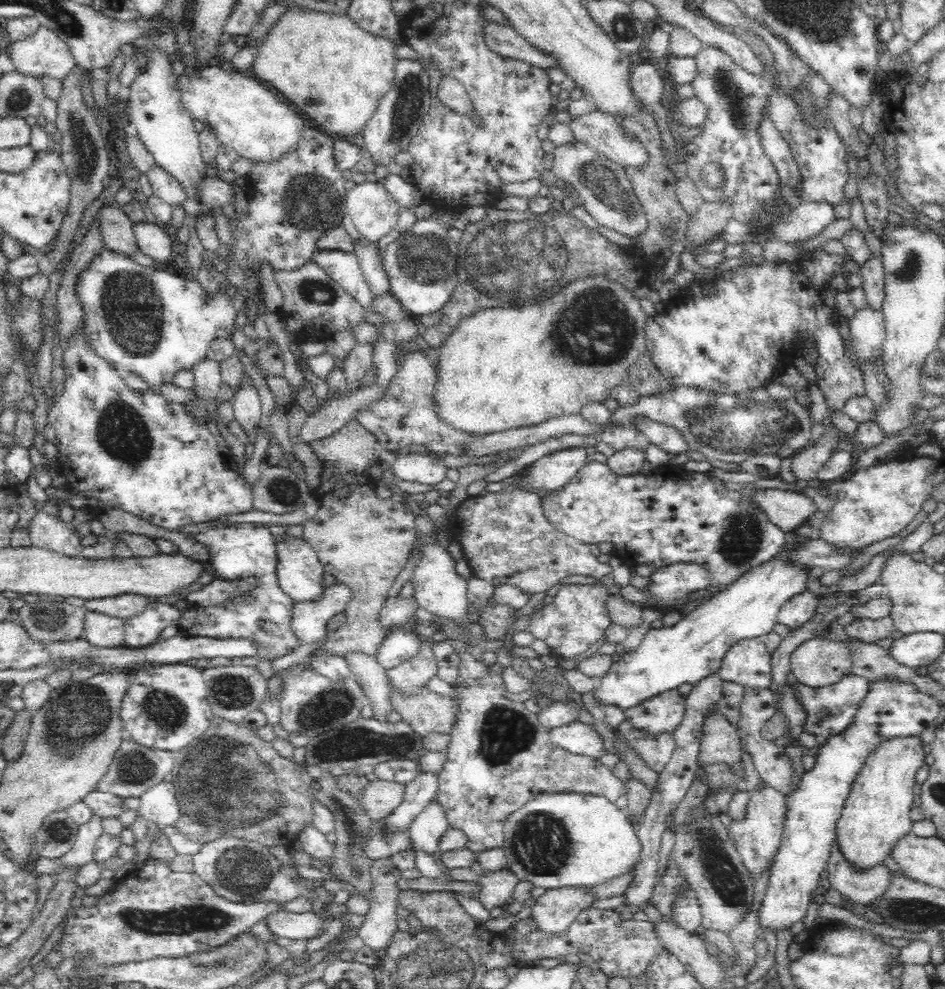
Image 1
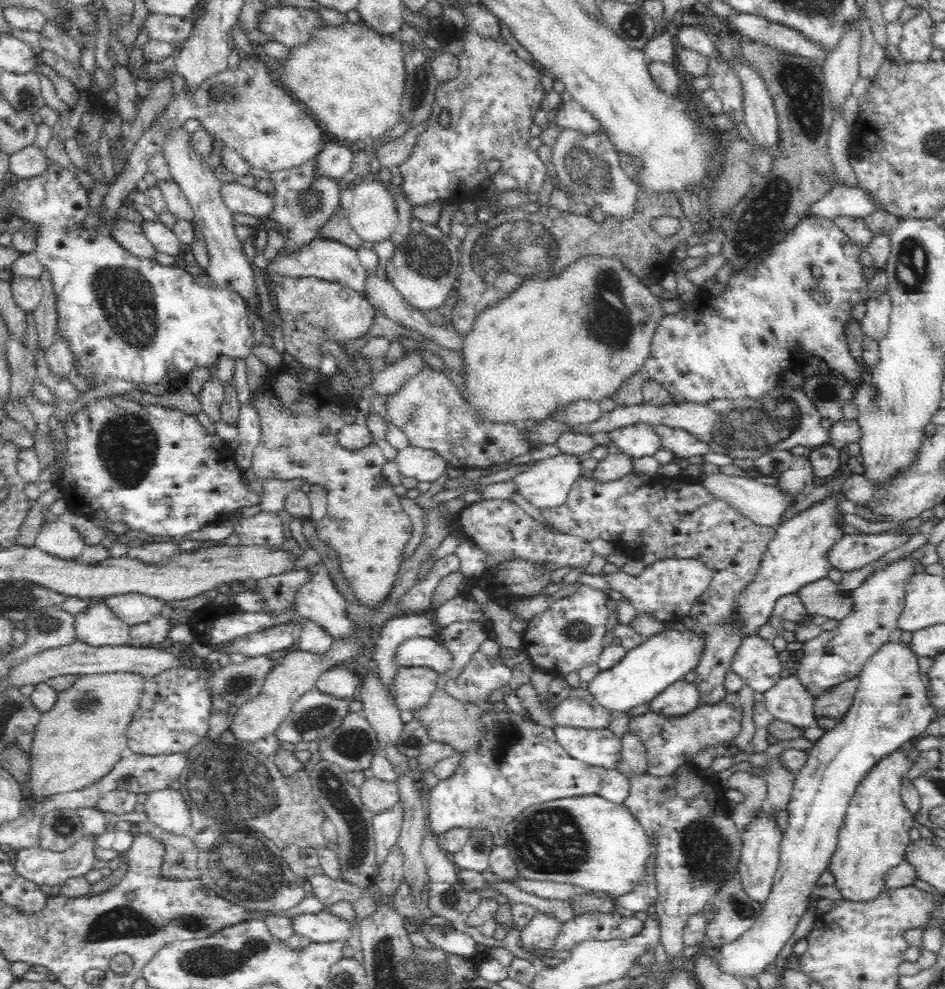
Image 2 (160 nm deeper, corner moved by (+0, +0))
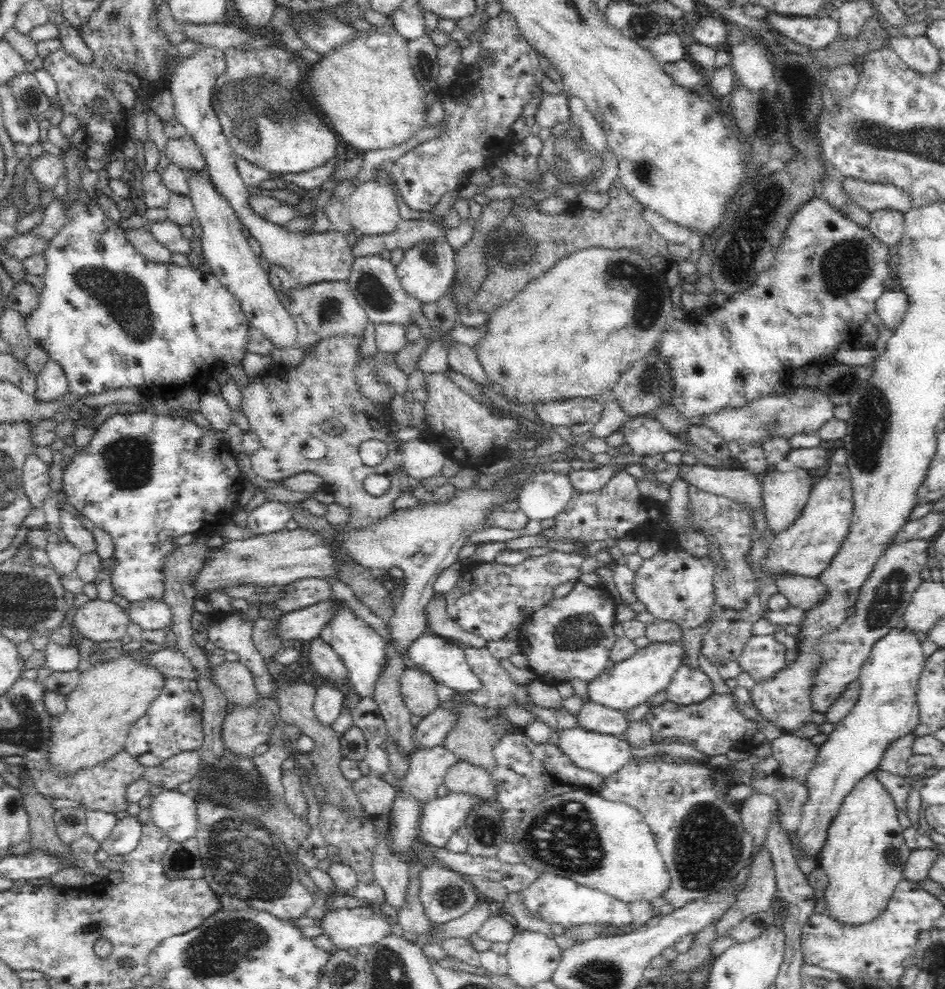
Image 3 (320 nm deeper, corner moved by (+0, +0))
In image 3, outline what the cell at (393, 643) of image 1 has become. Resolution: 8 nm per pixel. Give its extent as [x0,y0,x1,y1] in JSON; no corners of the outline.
[407,632,481,694]

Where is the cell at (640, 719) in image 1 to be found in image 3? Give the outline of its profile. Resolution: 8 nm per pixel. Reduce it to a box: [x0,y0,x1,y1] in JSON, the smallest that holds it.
[665,665,714,705]

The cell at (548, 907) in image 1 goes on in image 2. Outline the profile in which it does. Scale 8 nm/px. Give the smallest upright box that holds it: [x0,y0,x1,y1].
[520,911,564,953]

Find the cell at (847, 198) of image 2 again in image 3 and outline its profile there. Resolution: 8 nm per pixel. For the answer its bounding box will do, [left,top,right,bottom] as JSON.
[841,177,913,213]

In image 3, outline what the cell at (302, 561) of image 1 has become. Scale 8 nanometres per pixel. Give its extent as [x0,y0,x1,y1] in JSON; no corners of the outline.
[321,607,387,699]

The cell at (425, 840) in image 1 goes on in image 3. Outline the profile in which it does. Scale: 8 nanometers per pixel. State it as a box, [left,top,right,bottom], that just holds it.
[419,864,480,924]

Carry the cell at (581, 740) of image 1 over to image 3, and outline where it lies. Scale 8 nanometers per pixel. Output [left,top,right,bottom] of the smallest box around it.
[559,727,632,778]

